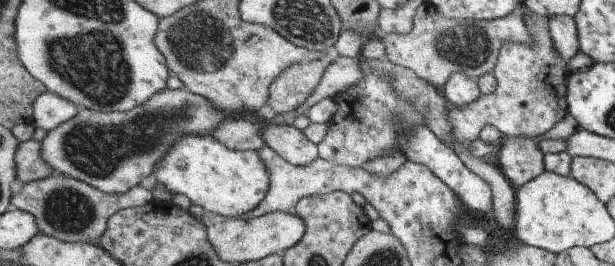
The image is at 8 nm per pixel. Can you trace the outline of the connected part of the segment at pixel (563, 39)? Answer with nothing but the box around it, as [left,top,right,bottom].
[549,16,579,65]

